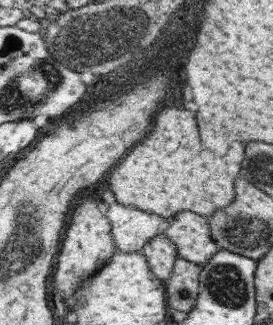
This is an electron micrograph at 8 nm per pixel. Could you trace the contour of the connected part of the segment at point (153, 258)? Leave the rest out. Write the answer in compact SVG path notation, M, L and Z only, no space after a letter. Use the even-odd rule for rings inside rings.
M164 234L148 240L141 253L145 256L151 273L163 282L169 280L175 268L175 262L180 257L175 244Z

